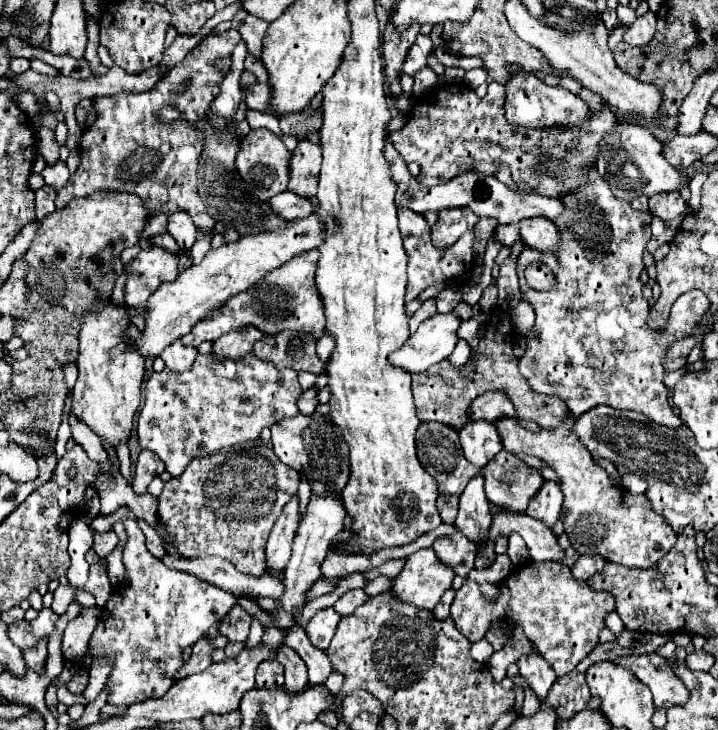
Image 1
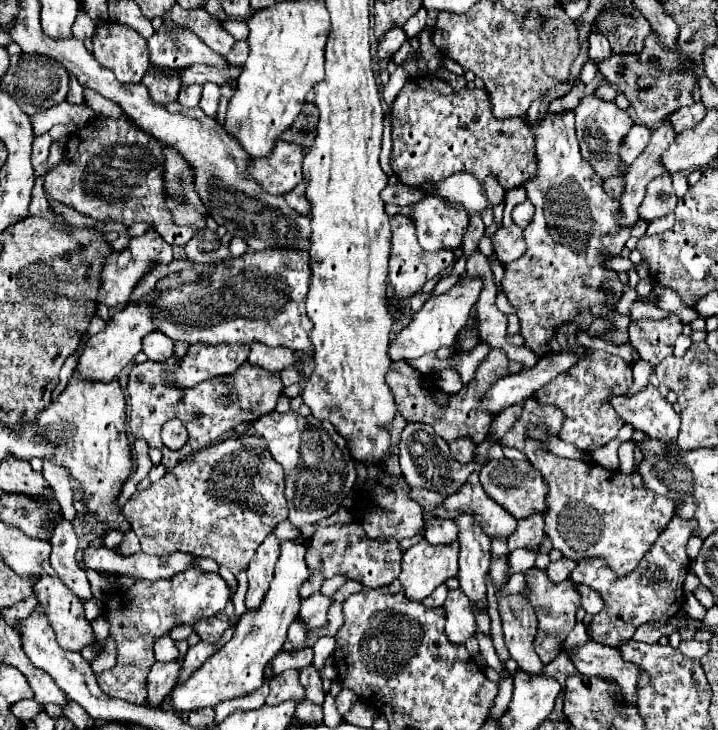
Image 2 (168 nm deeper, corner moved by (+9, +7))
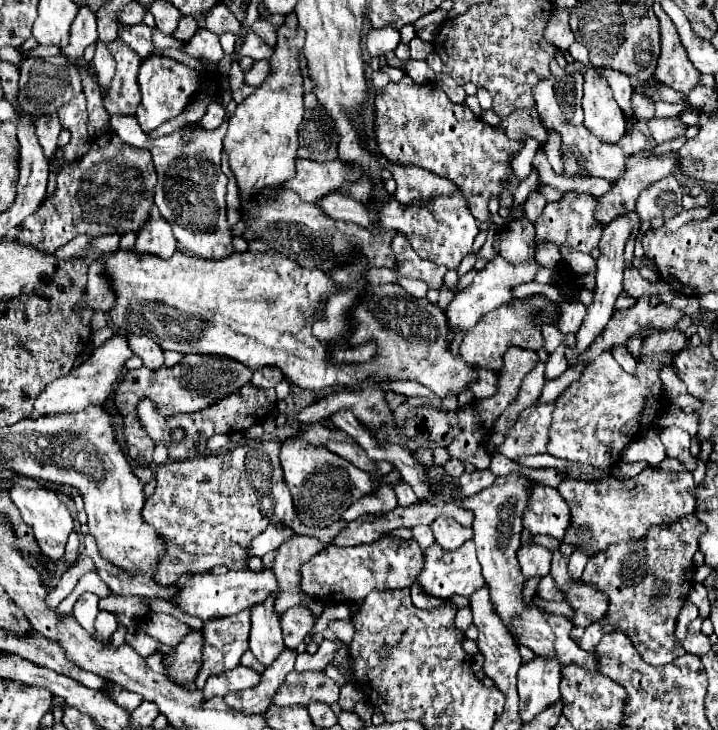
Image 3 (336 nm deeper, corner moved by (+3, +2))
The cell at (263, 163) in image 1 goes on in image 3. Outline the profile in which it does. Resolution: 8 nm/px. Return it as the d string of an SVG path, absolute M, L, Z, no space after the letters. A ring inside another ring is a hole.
M296 161L296 177L286 183L286 189L296 191L304 201L318 203L326 193L336 193L342 181L354 181L358 177L358 169L354 165L346 165L346 161Z

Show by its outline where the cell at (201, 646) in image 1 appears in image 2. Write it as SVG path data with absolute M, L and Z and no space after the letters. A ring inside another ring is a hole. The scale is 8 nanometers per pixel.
M182 660L156 662L148 674L148 706L158 706L174 688L182 668Z

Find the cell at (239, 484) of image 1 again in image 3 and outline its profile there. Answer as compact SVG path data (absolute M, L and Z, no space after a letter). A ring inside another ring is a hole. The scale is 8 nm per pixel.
M248 441L222 455L206 455L188 461L166 461L156 471L156 491L146 499L142 517L164 535L166 555L156 569L158 585L174 585L182 575L208 573L216 565L232 571L248 569L246 547L272 523L298 529L302 523L294 511L280 467L280 441Z

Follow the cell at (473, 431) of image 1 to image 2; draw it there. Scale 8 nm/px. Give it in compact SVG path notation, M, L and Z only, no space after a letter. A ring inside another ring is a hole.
M464 436L450 444L450 452L458 462L472 462L476 452L476 442L470 436Z

